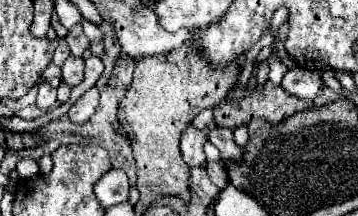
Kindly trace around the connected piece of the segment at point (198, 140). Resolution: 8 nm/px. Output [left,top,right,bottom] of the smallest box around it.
[180,125,206,167]

